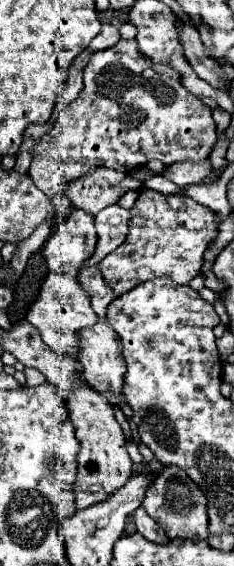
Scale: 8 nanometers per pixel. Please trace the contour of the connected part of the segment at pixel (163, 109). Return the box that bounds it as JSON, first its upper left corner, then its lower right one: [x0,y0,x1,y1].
[29,39,217,199]

